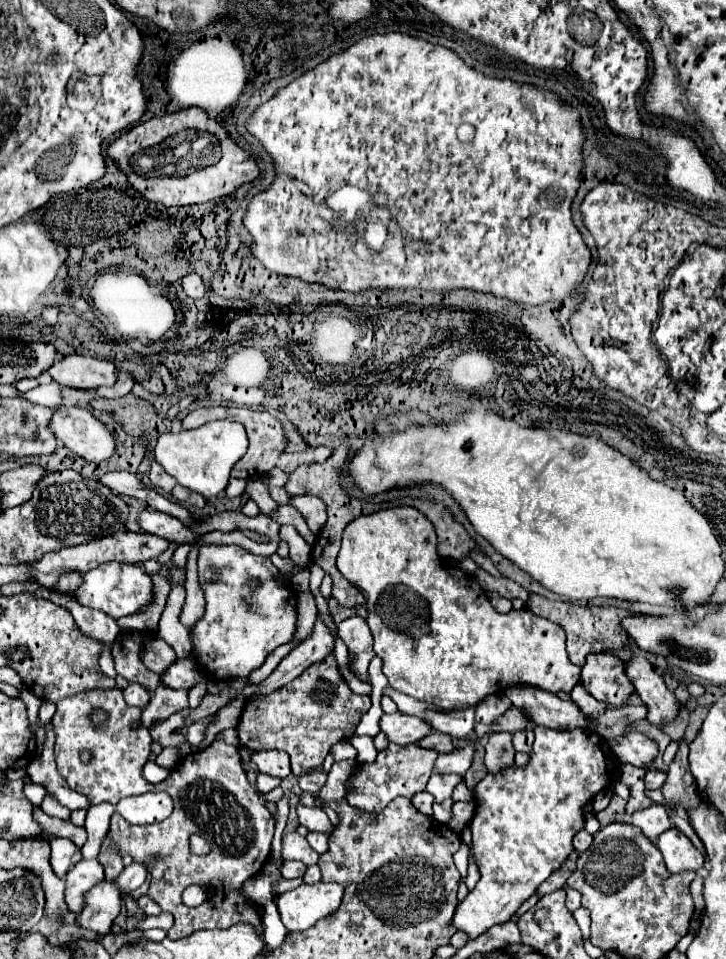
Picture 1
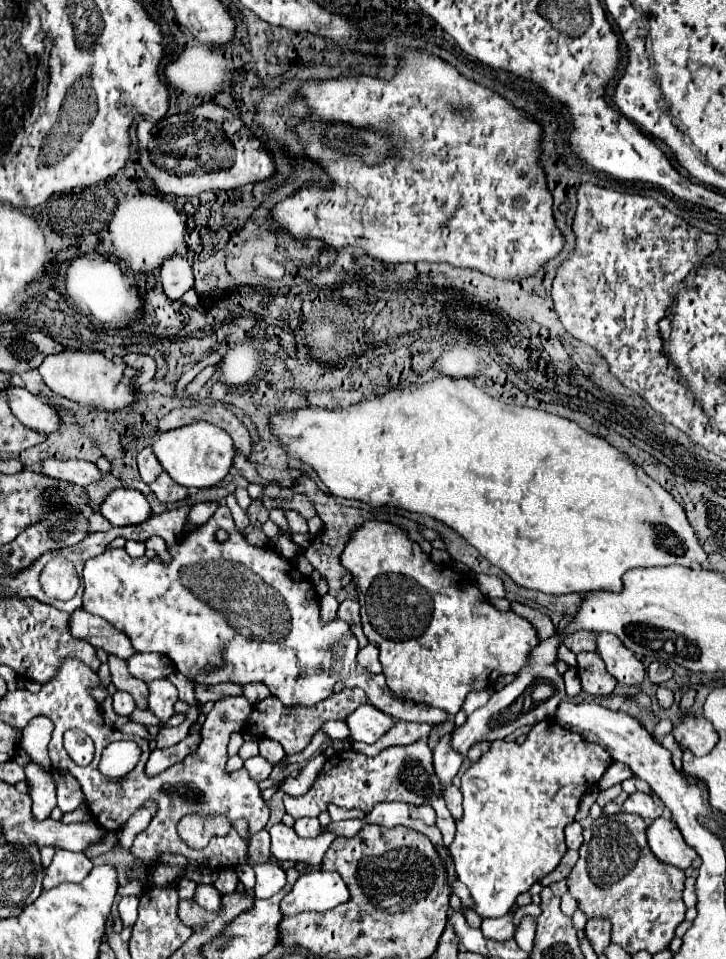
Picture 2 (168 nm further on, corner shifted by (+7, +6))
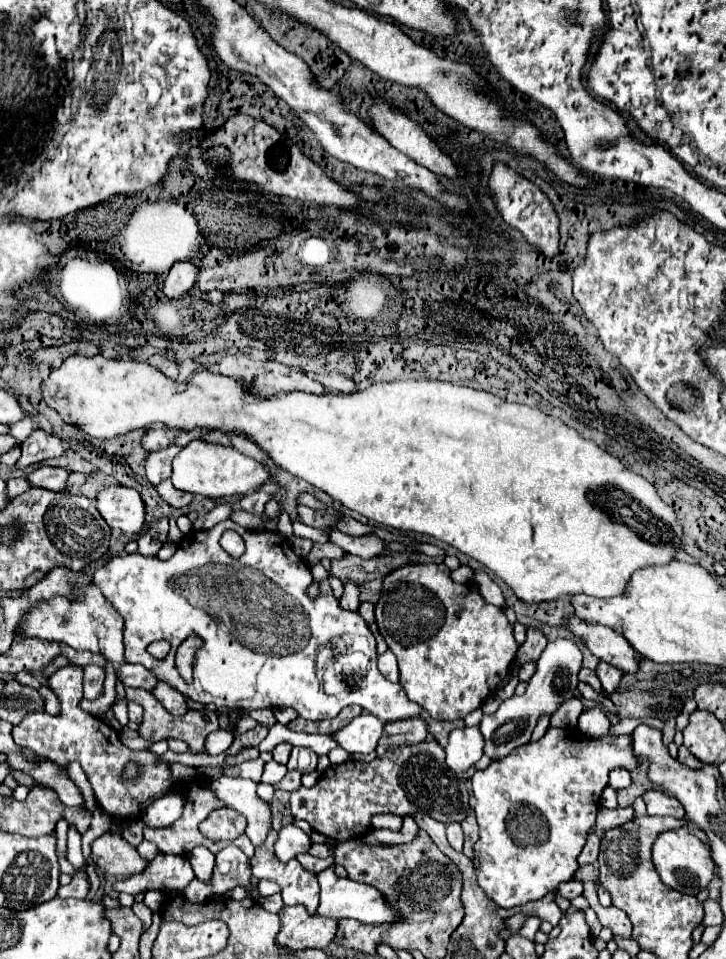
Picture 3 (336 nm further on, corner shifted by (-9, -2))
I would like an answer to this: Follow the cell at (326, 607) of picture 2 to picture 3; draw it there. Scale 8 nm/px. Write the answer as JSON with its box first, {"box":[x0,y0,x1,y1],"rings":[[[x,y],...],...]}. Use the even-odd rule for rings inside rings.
{"box":[340,581,360,611],"rings":[[[344,581],[344,593],[340,597],[340,605],[342,605],[342,609],[358,611],[358,605],[360,605],[360,587],[356,583]]]}

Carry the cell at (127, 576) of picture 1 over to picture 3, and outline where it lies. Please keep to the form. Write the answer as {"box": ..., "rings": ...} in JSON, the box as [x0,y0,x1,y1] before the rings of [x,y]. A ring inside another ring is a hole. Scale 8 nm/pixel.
{"box":[94,519,422,721],"rings":[[[228,519],[214,525],[212,529],[186,533],[178,545],[178,551],[166,561],[160,561],[158,557],[144,557],[140,553],[132,553],[124,557],[116,555],[104,567],[96,569],[94,583],[102,589],[104,597],[124,617],[126,663],[138,663],[138,665],[144,665],[146,669],[152,669],[158,681],[172,685],[184,697],[198,701],[202,705],[216,705],[216,707],[228,707],[228,709],[292,707],[294,711],[298,711],[302,719],[312,719],[312,721],[334,719],[348,705],[360,705],[364,711],[376,715],[382,721],[418,717],[422,711],[418,705],[414,705],[414,701],[408,701],[408,695],[404,693],[400,683],[386,681],[384,675],[378,671],[376,641],[372,631],[368,629],[360,613],[340,609],[340,603],[332,595],[332,589],[326,579],[320,581],[320,595],[314,601],[308,599],[306,589],[312,583],[310,567],[306,565],[306,561],[294,555],[288,539],[282,537],[278,531],[248,531]],[[226,529],[238,531],[244,539],[246,551],[240,559],[234,559],[230,555],[218,555],[218,553],[226,553],[218,543]],[[344,633],[348,633],[350,637],[356,637],[356,641],[364,640],[360,646],[360,653],[368,657],[368,673],[364,673],[364,687],[352,689],[352,693],[344,693],[344,697],[332,697],[322,691],[322,685],[316,677],[316,667],[314,667],[316,653],[332,637],[338,637]],[[190,635],[200,637],[204,645],[196,651],[196,657],[194,657],[194,667],[192,667],[194,683],[186,685],[174,667],[174,653],[178,645]],[[160,639],[168,641],[172,649],[164,659],[154,659],[150,653],[146,653],[146,647],[152,641],[160,641]]]}

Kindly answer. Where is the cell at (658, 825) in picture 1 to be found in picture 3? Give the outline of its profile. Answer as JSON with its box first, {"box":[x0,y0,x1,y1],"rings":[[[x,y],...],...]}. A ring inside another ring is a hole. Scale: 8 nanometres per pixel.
{"box":[642,789,684,819],"rings":[[[650,789],[642,795],[646,807],[648,807],[648,815],[672,815],[682,819],[684,817],[684,807],[680,805],[680,801],[676,797],[666,795],[660,789]]]}

